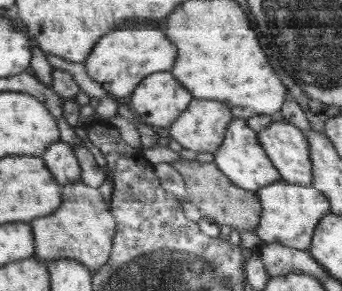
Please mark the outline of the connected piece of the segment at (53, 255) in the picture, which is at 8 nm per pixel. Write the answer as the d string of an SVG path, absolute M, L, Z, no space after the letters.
M81 181L64 186L62 190L63 208L51 216L43 216L31 222L35 224L34 244L39 244L38 260L77 260L92 273L97 272L109 260L116 233L110 204L105 203L97 188L91 188L91 185Z

